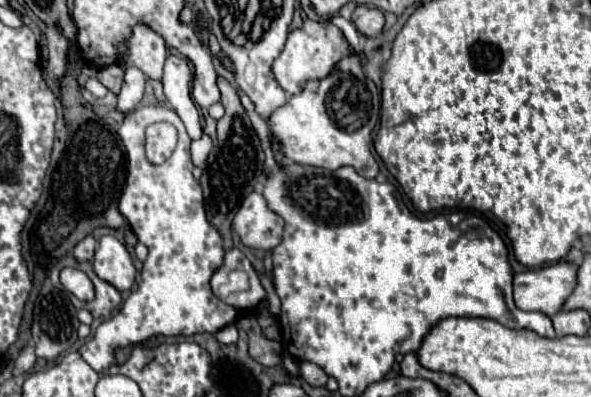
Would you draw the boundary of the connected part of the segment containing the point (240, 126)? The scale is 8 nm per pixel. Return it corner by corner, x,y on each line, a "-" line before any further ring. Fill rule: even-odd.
218,77
218,87
222,91
222,103
226,107
226,113
222,119
218,119
218,139
216,139
212,153
208,155
204,173
200,177
200,185
202,185
202,193
204,193
206,217
220,231
220,235
224,239
224,249
228,251
228,249
232,249
232,231
230,231
232,219
236,215
236,209
240,207
240,201
244,201
244,197
254,191
256,183
262,177
264,151
260,147
258,135
248,125
250,119
238,99
238,91
224,77
-
240,141
244,141
242,147
238,145

